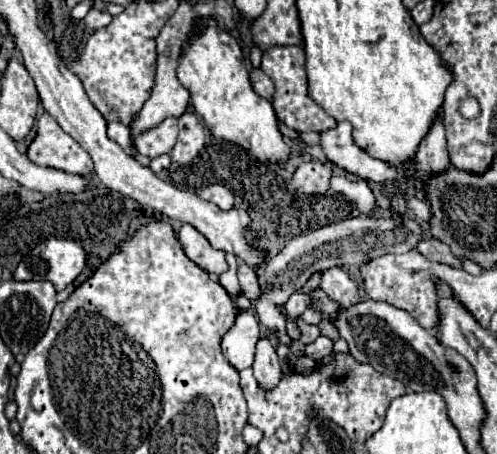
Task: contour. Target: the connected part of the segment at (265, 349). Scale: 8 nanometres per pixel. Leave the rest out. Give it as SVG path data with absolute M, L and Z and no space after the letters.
M260 337L256 343L256 359L252 365L254 377L258 379L258 383L266 389L276 387L280 381L280 359L276 355L276 347L268 337Z

